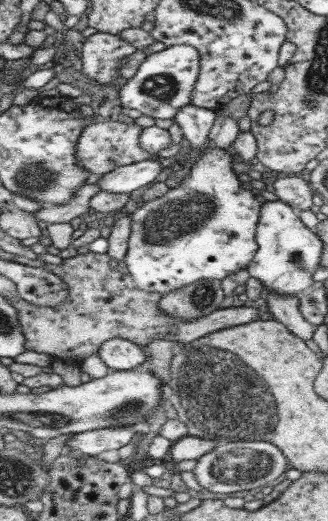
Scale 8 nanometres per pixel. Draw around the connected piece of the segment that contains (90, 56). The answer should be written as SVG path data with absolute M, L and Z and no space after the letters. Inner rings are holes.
M97 32L89 35L80 49L81 77L89 77L101 84L112 79L122 81L117 65L136 49L118 35Z

